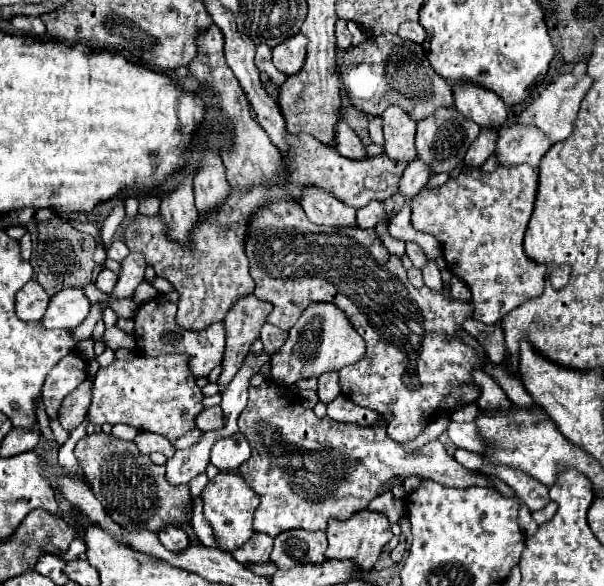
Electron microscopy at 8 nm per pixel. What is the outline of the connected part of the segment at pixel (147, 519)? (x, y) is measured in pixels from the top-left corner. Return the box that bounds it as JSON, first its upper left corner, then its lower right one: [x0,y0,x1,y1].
[75,433,189,533]

